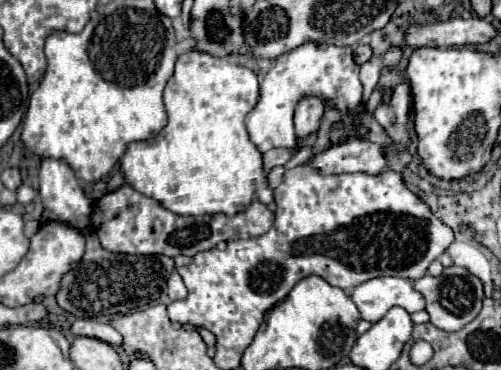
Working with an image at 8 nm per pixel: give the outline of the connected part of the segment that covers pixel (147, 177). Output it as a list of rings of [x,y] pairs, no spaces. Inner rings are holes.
[[[189,49],[177,59],[175,75],[165,87],[169,123],[153,139],[127,145],[121,157],[125,181],[177,215],[243,211],[255,191],[267,185],[261,153],[245,129],[245,115],[257,97],[259,79],[251,69]]]

